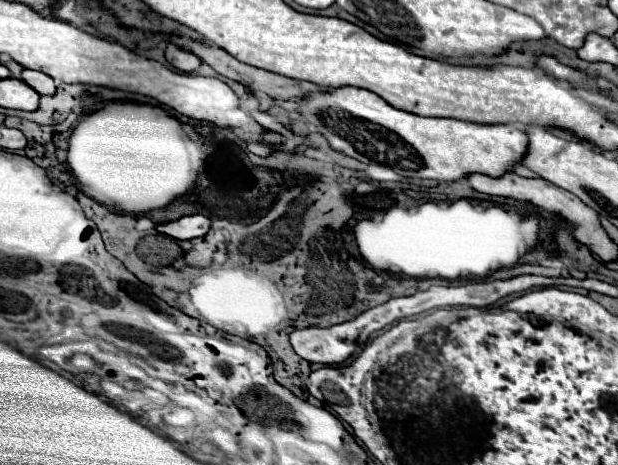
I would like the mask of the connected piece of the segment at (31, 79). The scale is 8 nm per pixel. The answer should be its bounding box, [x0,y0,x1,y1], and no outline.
[20,69,56,95]

